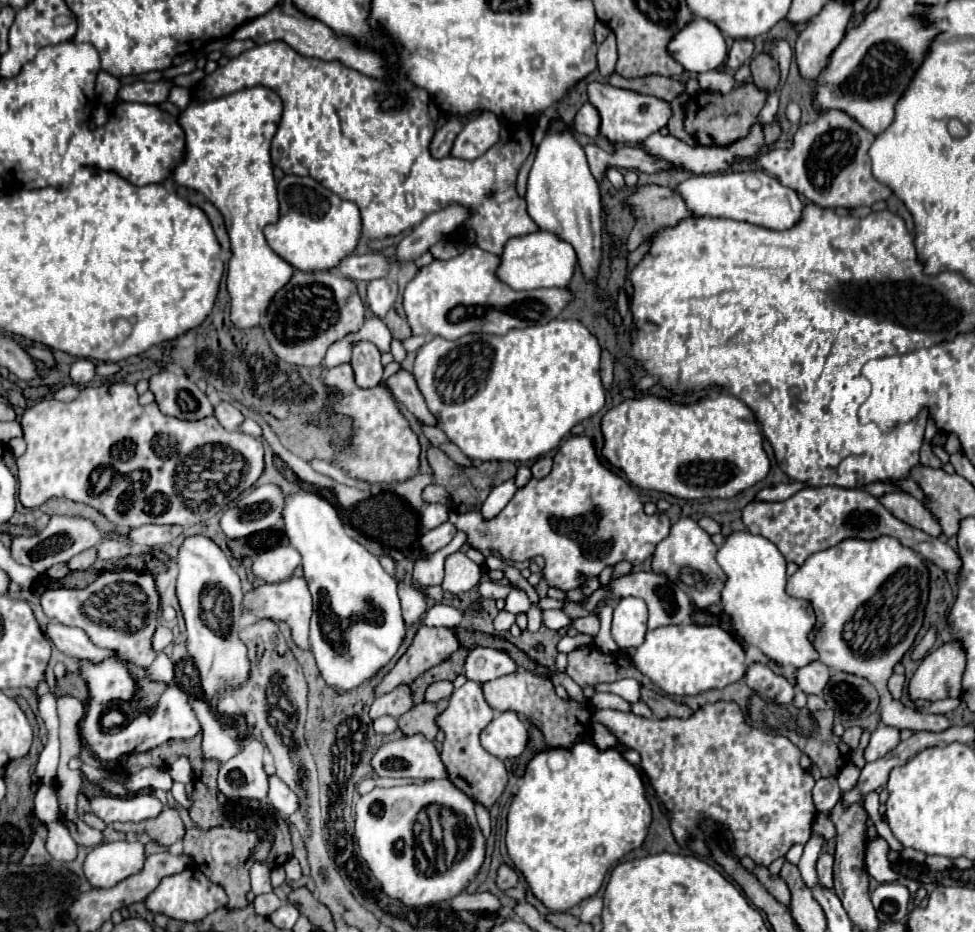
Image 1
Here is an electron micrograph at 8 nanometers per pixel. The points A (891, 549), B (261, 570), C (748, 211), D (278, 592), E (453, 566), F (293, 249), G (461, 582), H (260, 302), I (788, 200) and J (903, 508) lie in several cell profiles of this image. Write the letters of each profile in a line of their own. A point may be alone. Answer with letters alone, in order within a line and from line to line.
A
B
C I
D
E G
F
H
J

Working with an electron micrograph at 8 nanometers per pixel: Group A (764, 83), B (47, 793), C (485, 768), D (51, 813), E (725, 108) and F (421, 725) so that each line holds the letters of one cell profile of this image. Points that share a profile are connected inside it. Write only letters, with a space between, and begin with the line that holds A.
A
B D
C
E
F

